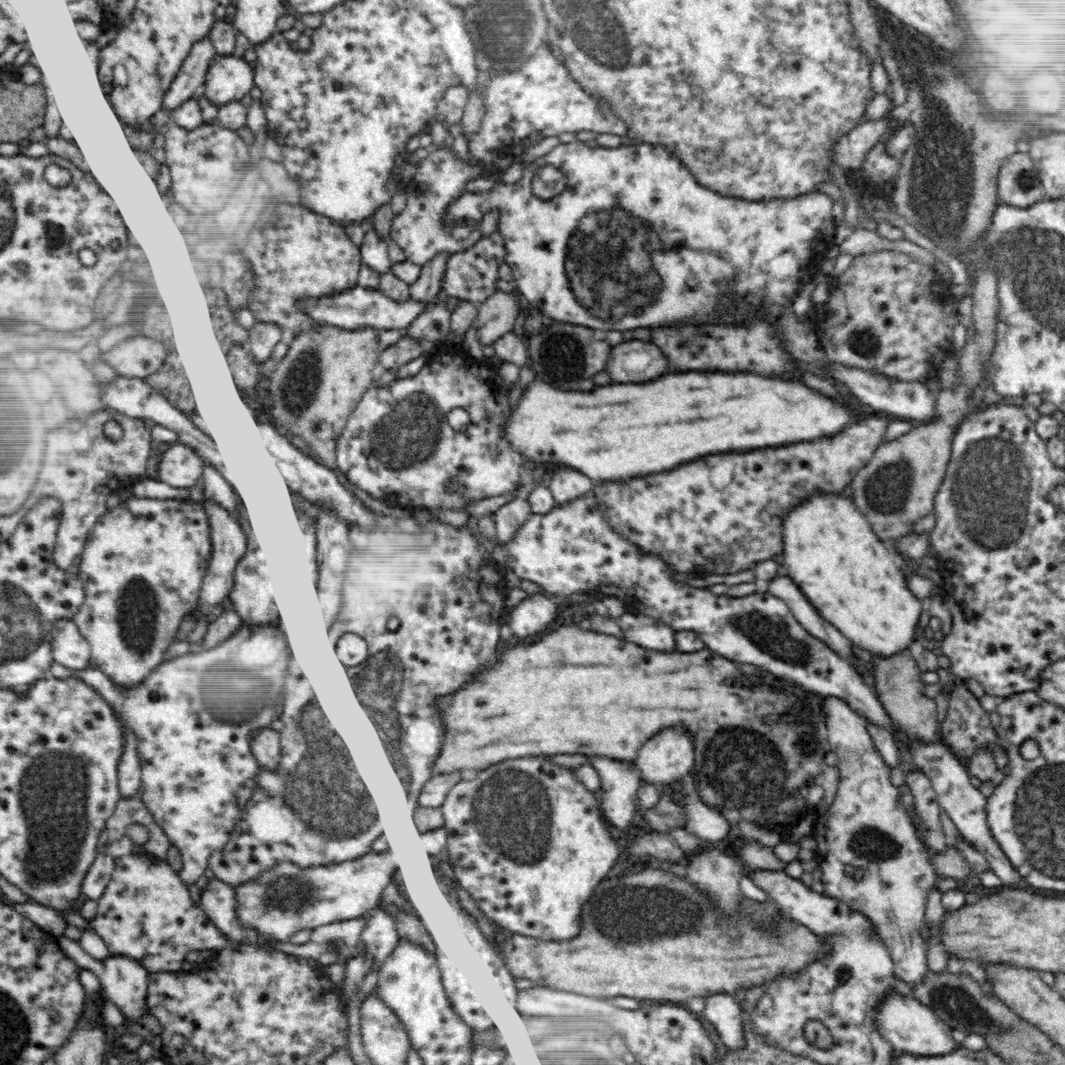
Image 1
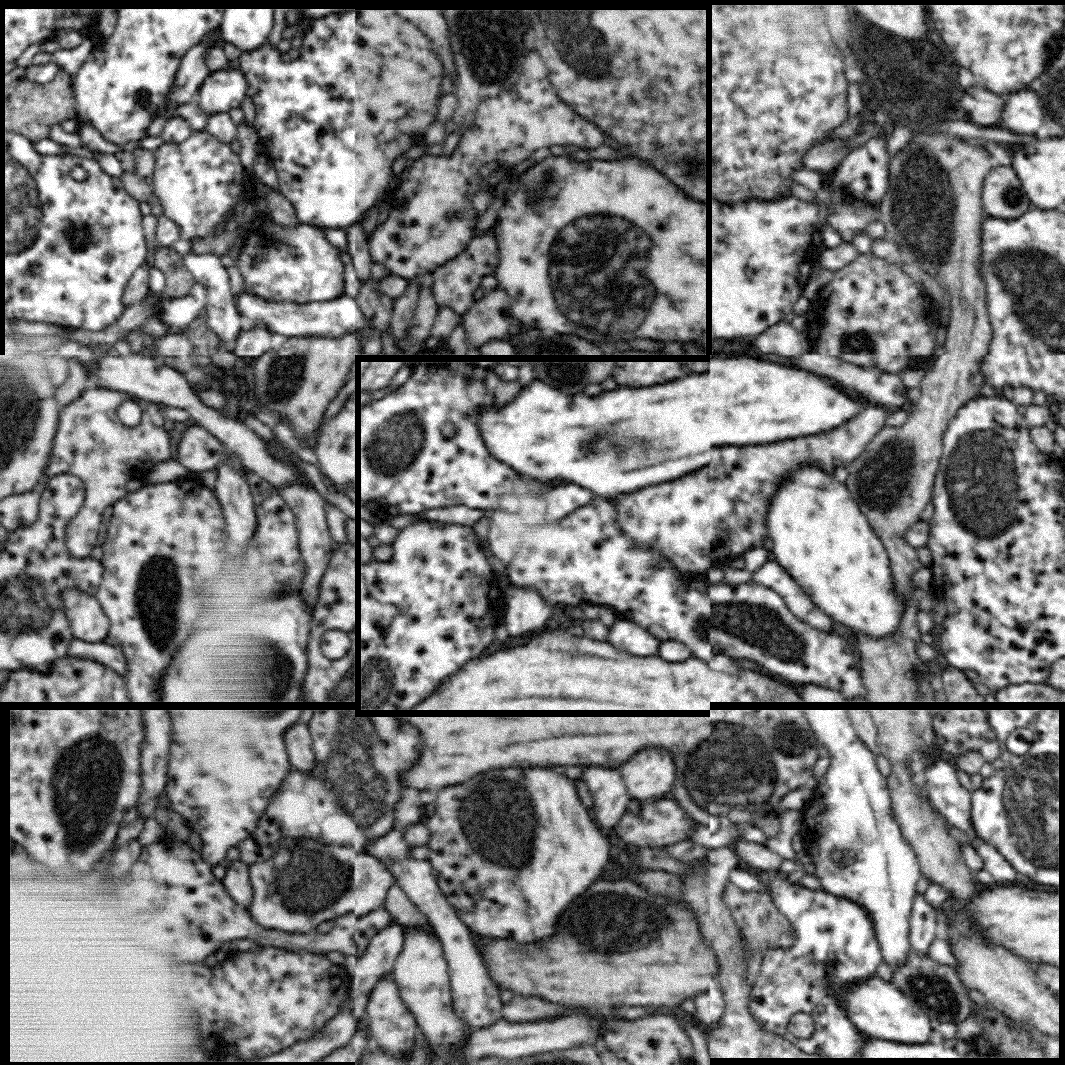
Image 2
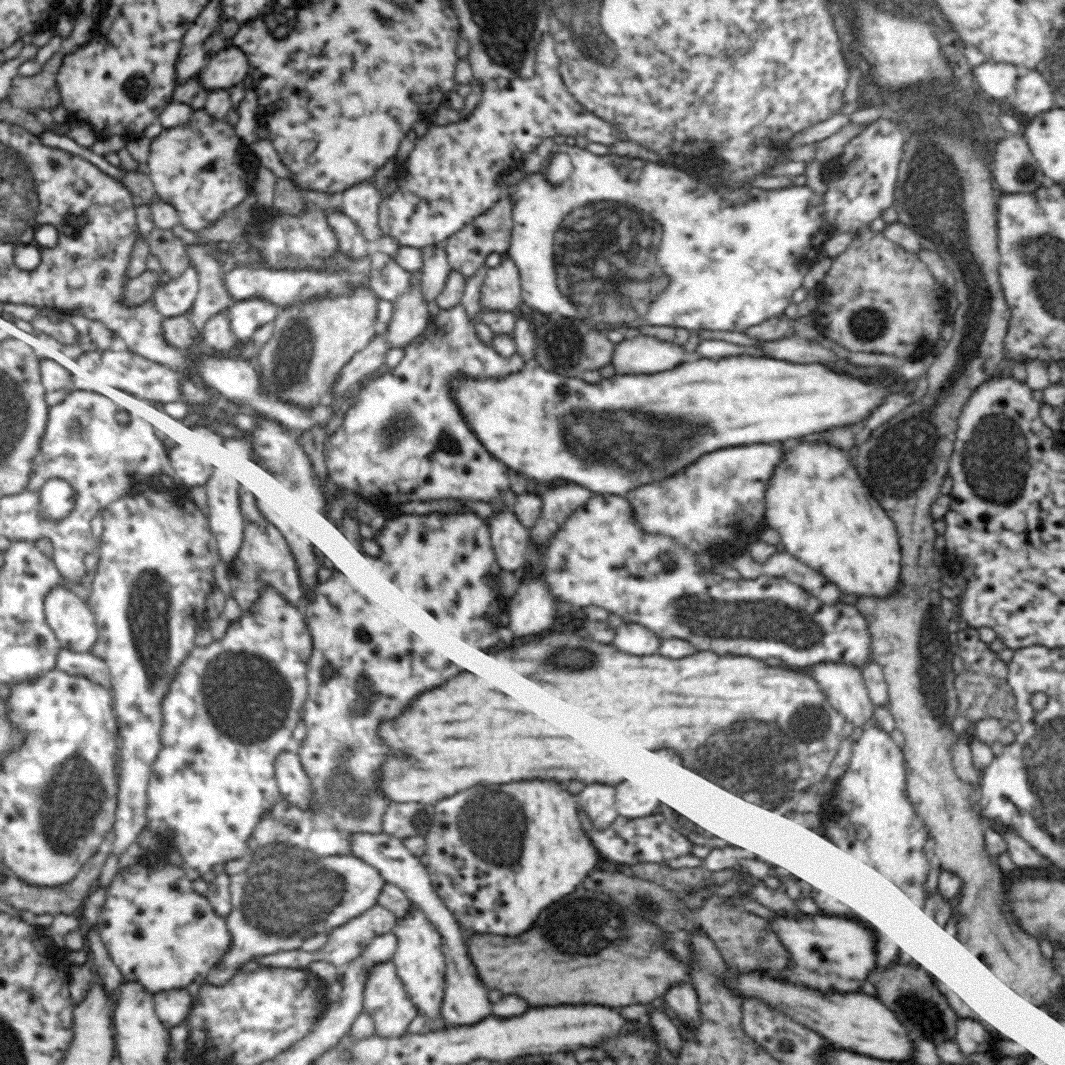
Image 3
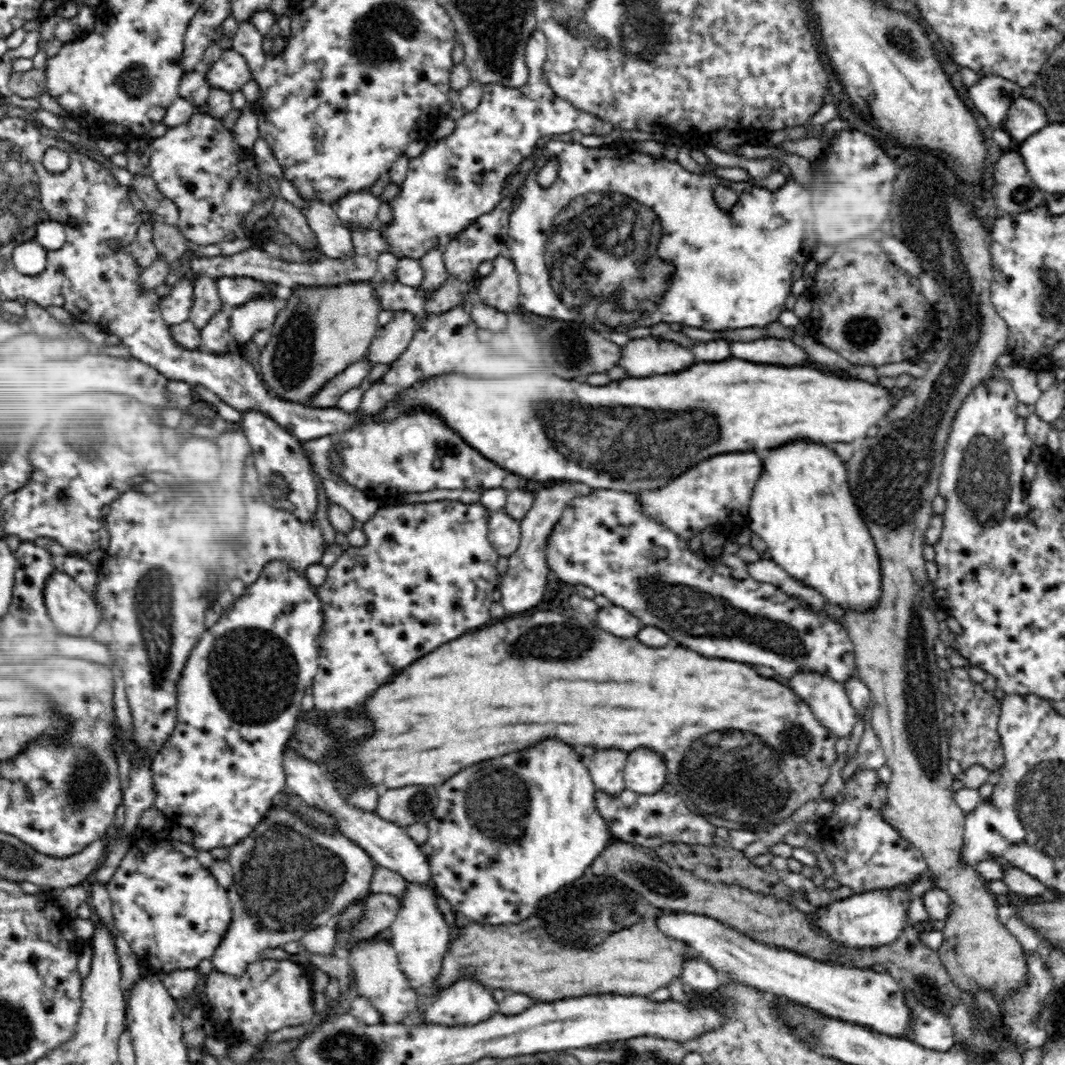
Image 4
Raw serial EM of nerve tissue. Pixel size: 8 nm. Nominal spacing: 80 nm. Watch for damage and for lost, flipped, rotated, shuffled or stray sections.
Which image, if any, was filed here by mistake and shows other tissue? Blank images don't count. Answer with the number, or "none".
none

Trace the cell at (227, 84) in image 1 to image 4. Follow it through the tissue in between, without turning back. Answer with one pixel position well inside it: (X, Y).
(231, 72)

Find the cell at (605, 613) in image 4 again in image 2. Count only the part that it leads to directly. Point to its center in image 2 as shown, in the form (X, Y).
(628, 638)

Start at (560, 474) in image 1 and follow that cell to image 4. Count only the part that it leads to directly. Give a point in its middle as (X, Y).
(523, 586)

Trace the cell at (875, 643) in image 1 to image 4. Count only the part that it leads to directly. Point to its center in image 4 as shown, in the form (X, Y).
(803, 508)

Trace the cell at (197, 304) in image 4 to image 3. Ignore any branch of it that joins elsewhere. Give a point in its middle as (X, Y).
(213, 299)

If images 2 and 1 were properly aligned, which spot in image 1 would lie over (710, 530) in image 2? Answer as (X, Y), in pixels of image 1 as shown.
(716, 536)

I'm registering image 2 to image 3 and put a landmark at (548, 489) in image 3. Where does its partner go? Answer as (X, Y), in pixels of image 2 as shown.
(549, 492)

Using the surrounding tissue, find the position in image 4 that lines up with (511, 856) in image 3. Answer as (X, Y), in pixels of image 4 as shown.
(518, 841)

